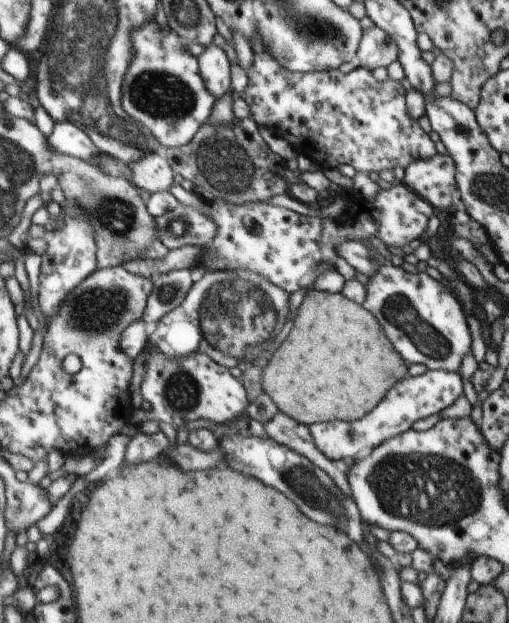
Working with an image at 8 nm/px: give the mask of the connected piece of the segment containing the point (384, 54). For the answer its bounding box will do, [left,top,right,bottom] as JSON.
[357,26,398,71]

